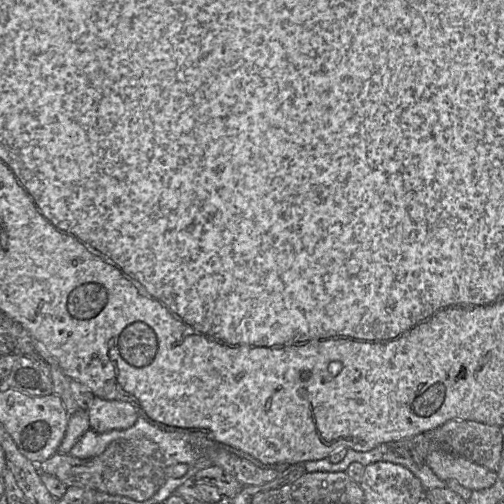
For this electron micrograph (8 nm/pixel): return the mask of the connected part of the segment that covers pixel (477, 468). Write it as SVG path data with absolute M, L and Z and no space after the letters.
M436 449L428 453L425 464L441 480L456 480L471 491L490 488L497 473L468 459Z

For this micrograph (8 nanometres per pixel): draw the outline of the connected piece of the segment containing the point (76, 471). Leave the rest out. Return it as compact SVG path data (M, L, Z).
M146 438L115 440L102 454L89 459L76 458L69 453L56 453L37 467L40 473L57 477L66 487L125 496L135 501L153 497L167 479L166 465L159 446Z

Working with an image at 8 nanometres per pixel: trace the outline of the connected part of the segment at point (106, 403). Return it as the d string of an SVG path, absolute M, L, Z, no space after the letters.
M94 397L88 409L90 428L98 433L132 427L139 414L129 402Z

